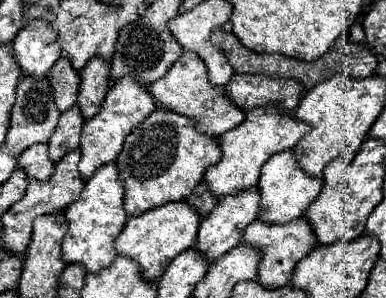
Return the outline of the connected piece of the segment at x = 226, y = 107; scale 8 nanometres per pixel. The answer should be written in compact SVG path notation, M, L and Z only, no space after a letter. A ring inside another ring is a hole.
M184 52L172 64L172 70L168 70L164 78L160 78L160 82L152 82L152 86L148 86L148 92L156 98L156 104L160 108L168 108L188 118L194 118L196 128L210 136L222 136L224 132L236 128L244 120L244 110L230 102L224 86L210 84L206 64L196 52Z

